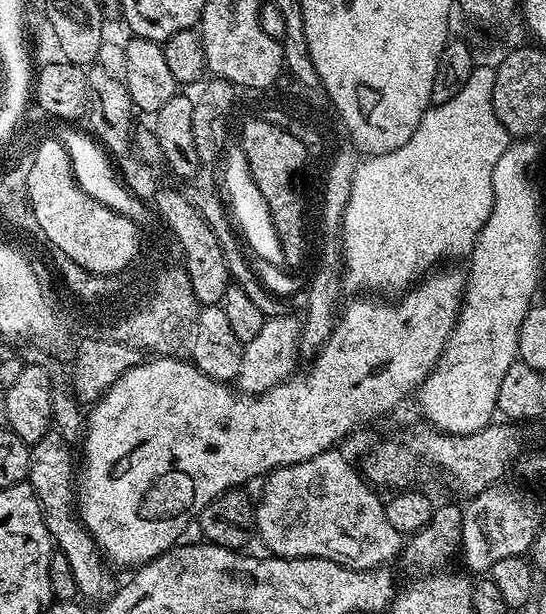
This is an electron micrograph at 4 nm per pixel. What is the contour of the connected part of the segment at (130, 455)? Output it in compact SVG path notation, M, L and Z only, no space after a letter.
M442 269L434 270L432 273L426 274L424 278L420 280L416 285L409 288L408 291L404 292L400 296L401 299L397 304L393 303L384 303L384 298L381 297L357 297L354 303L349 303L345 307L345 312L343 310L340 312L339 318L336 320L336 323L333 327L333 332L330 335L330 339L322 345L321 351L318 352L316 356L311 360L308 364L306 371L300 375L300 373L294 374L292 377L288 378L285 382L281 382L277 387L271 388L271 390L267 392L263 392L261 395L252 395L252 394L242 394L241 391L234 389L232 386L226 385L224 383L217 383L211 377L207 377L200 371L198 367L194 367L192 362L186 361L184 358L166 358L166 357L153 357L150 358L151 361L142 361L137 366L131 368L129 371L123 373L121 377L113 385L109 387L109 390L101 396L100 399L94 404L92 404L90 413L87 415L87 422L84 424L83 430L83 444L85 443L85 448L82 449L80 459L79 459L79 470L75 475L75 506L77 508L78 516L81 520L81 524L85 526L85 530L89 532L90 537L95 540L97 543L97 549L101 552L102 556L114 568L117 567L129 567L129 569L136 569L146 563L150 563L151 560L159 558L161 555L165 554L165 552L170 551L172 547L178 546L181 534L184 533L185 530L189 527L189 522L191 524L198 518L198 515L201 514L201 511L204 510L209 503L215 501L216 498L224 494L225 491L231 491L237 488L240 488L241 483L245 483L248 479L253 479L256 475L261 475L260 477L268 476L269 472L275 470L277 467L286 467L287 465L291 465L292 463L298 463L299 461L307 461L311 457L315 457L319 453L323 453L324 451L332 451L334 448L338 446L337 442L340 439L345 439L349 434L352 433L356 427L361 427L364 423L369 423L372 419L377 419L380 415L385 415L388 411L393 411L397 406L400 405L401 402L404 401L405 398L412 396L414 392L416 392L417 388L421 386L422 383L425 382L425 378L428 377L433 371L433 366L437 364L437 359L443 353L443 349L447 345L447 341L449 340L449 334L453 332L453 326L457 323L457 314L461 311L461 301L465 297L465 275L462 272L457 271L441 271Z

